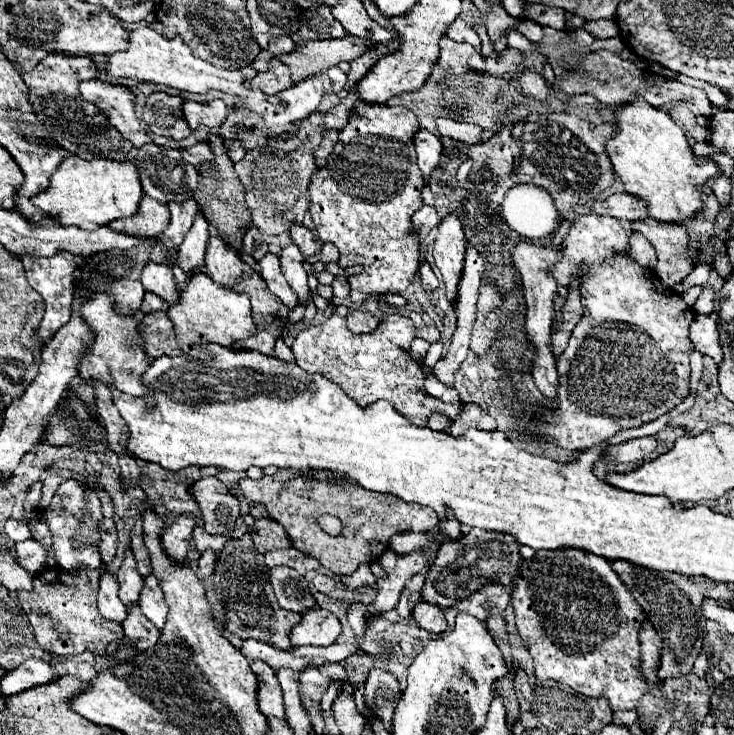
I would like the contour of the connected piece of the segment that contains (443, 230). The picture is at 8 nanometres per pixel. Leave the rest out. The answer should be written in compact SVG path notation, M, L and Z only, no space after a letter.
M447 215L437 225L437 237L433 245L433 259L445 281L445 295L449 303L455 301L455 285L459 285L459 273L463 271L467 239L457 215Z

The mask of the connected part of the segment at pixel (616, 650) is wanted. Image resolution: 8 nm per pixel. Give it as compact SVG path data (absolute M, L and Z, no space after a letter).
M543 549L521 563L513 585L515 625L533 657L535 679L553 679L591 699L605 697L613 711L635 709L647 691L639 673L639 621L645 615L609 561L581 549Z

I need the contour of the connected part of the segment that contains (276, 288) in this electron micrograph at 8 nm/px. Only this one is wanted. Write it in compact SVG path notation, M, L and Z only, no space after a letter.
M267 253L261 261L259 261L259 267L261 267L261 277L265 279L269 291L273 295L277 295L289 309L293 309L299 301L295 297L295 291L291 289L291 285L285 281L283 273L281 273L281 267L279 267L279 257Z

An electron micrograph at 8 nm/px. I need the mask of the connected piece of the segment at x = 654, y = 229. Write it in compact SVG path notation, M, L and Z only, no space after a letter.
M651 217L635 221L631 223L631 227L633 231L641 231L647 237L647 241L655 247L655 273L661 285L667 289L675 289L675 285L681 283L693 271L693 261L687 253L689 235L685 227L675 223L659 223Z

